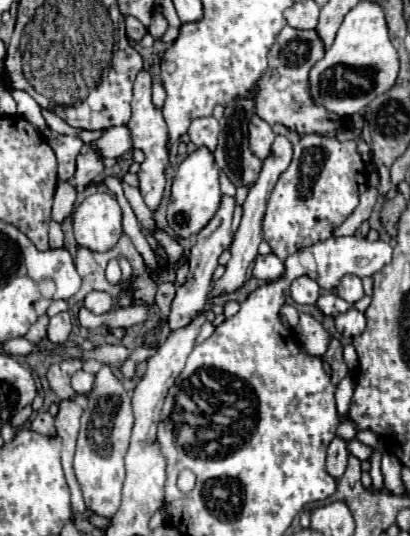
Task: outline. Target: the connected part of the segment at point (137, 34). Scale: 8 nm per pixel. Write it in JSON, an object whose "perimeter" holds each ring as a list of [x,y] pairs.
{"perimeter":[[[127,16],[125,18],[125,24],[127,24],[127,36],[135,42],[141,42],[141,38],[147,34],[147,28],[133,16]]]}

